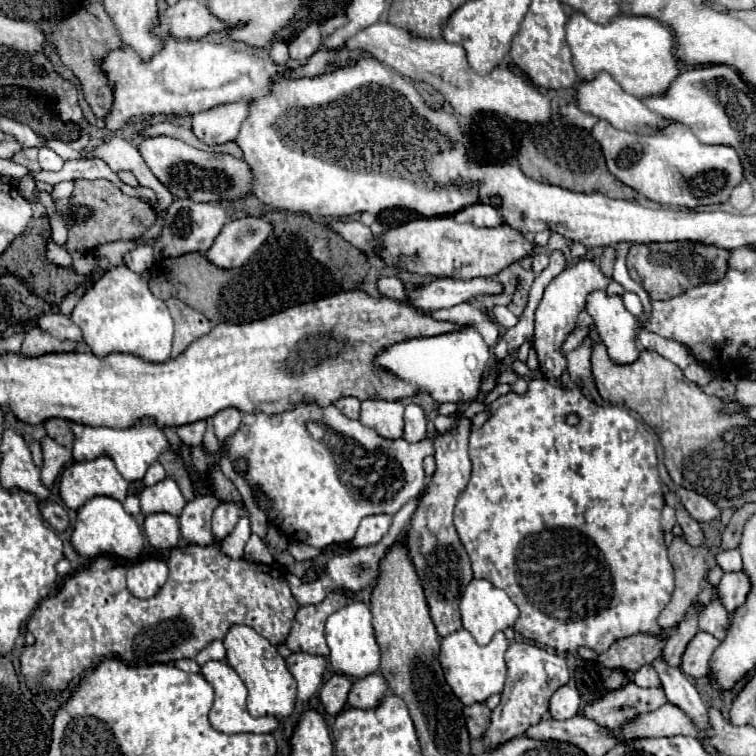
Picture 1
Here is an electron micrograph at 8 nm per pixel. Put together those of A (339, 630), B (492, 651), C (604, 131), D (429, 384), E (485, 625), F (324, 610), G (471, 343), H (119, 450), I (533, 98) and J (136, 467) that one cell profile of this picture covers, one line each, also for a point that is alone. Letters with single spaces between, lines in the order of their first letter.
A
B
C
D G
E
F
H J
I

